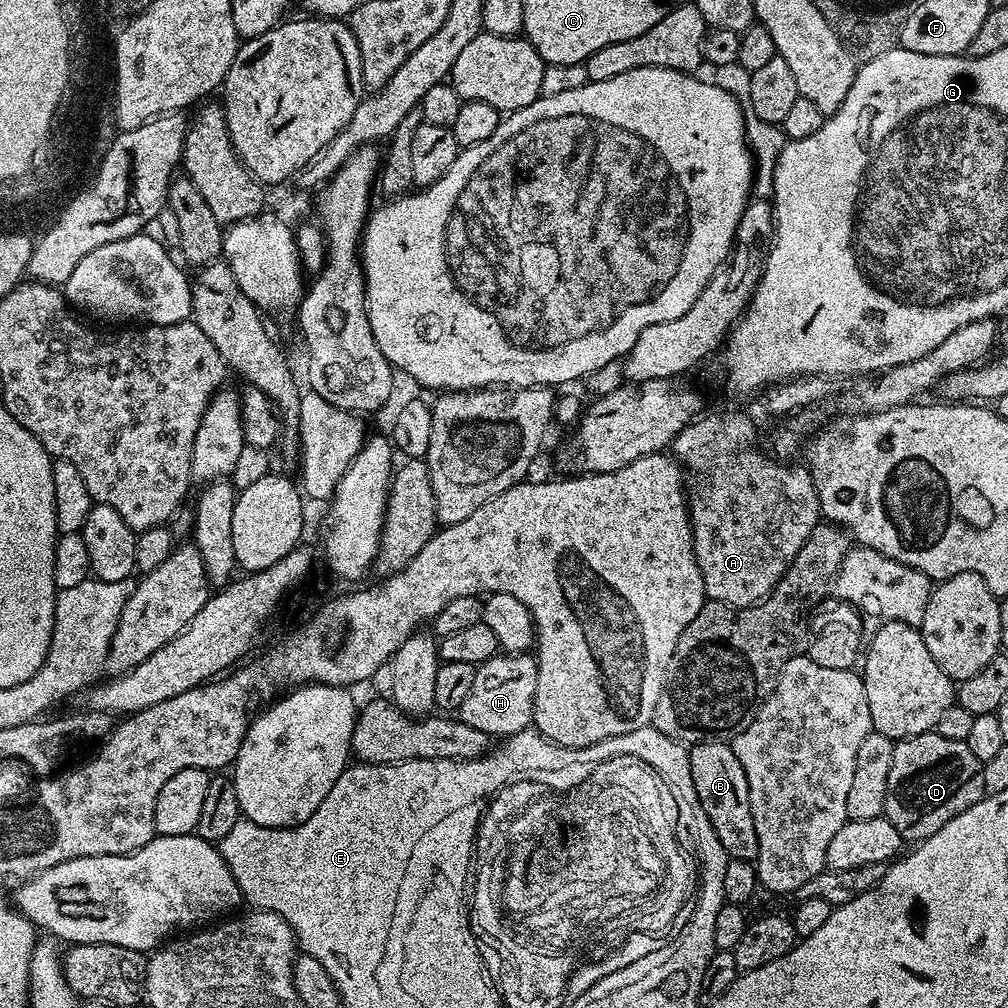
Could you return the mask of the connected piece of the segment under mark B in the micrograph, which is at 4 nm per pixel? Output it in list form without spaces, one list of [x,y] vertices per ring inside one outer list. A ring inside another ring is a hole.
[[[705,742],[689,751],[690,770],[694,774],[694,790],[698,790],[698,802],[706,810],[706,818],[718,834],[718,842],[733,860],[755,861],[758,854],[758,834],[754,830],[754,814],[750,814],[750,790],[742,762],[734,754],[731,743]]]

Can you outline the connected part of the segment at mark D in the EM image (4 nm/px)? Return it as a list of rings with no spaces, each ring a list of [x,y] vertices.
[[[934,730],[895,741],[883,817],[898,830],[901,841],[930,839],[950,818],[958,818],[985,795],[984,765],[974,758],[967,742],[942,738]]]

